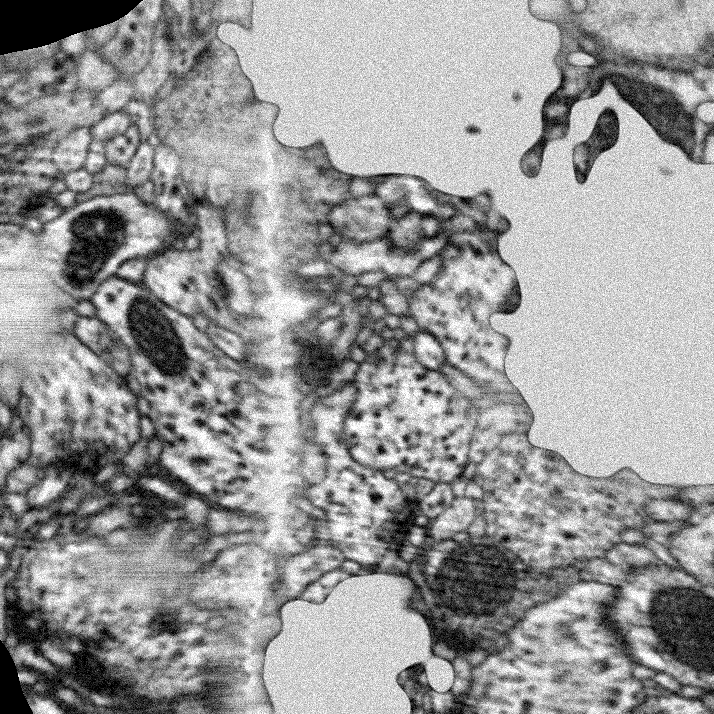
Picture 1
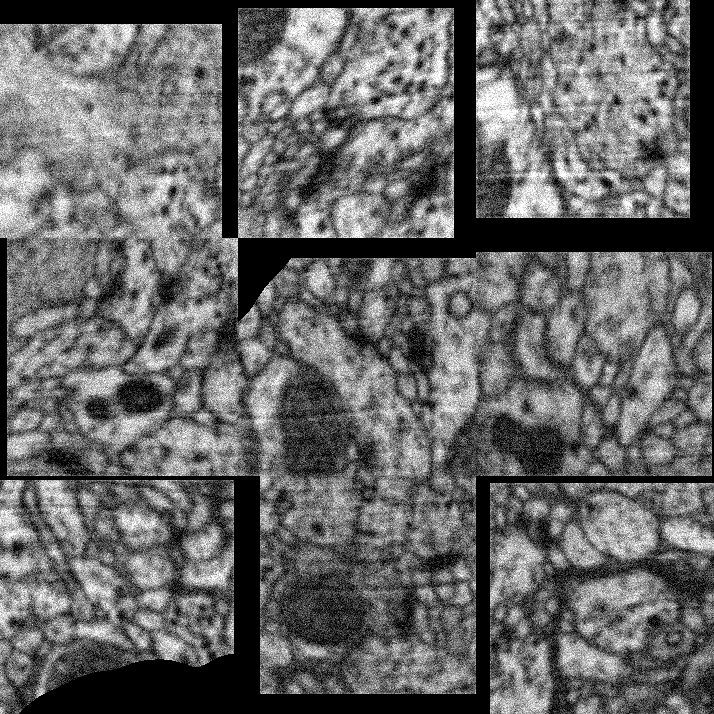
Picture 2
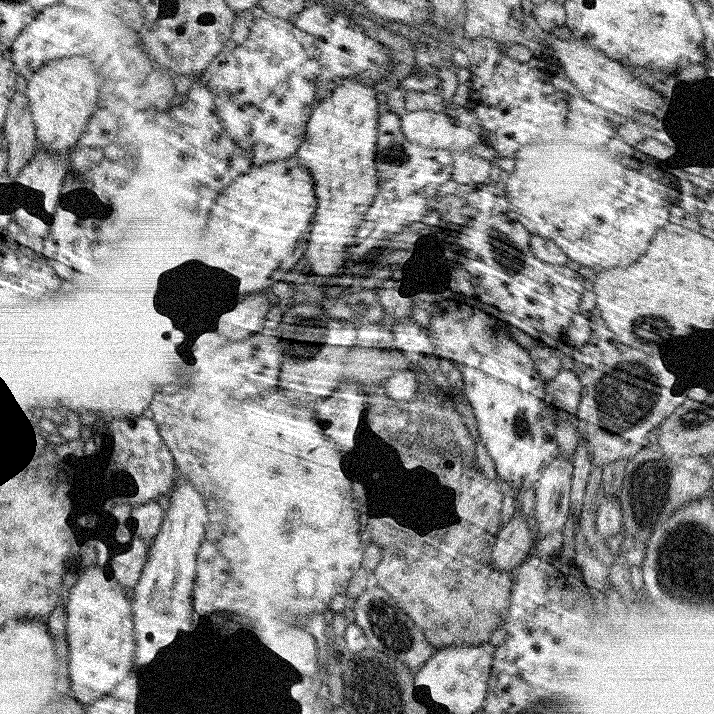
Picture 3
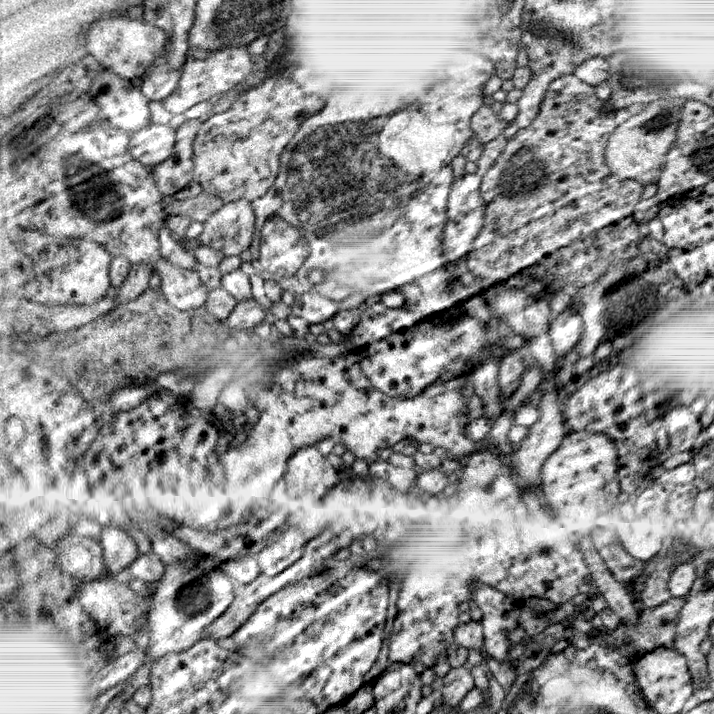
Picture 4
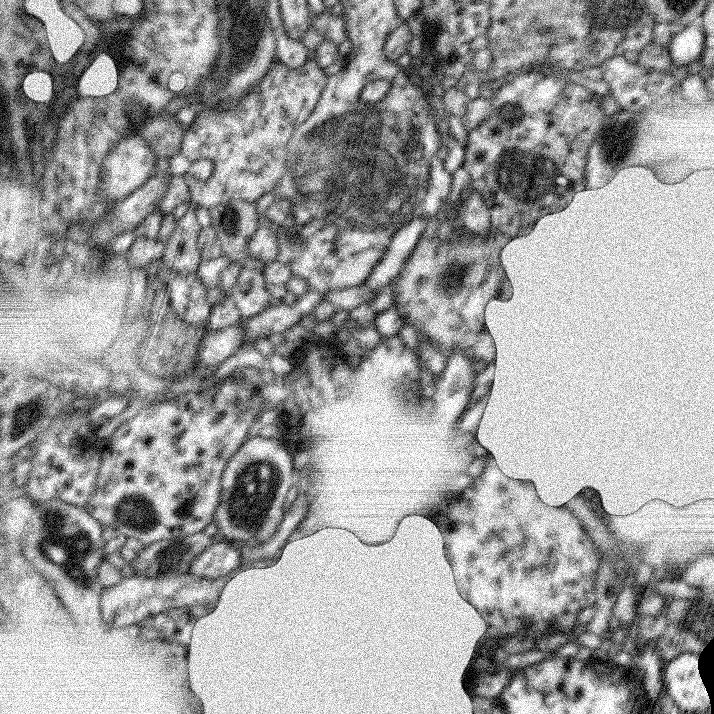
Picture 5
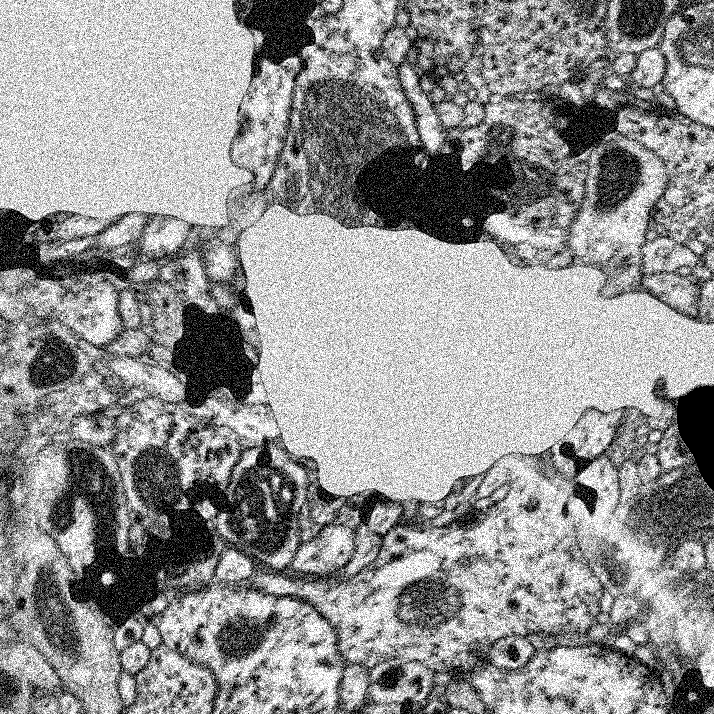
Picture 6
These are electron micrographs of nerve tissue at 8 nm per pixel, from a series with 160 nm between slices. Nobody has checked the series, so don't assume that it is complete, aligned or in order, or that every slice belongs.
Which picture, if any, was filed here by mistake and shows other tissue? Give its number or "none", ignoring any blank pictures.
3

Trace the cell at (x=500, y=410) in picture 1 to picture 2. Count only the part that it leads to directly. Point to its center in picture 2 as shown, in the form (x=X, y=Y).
(x=572, y=170)

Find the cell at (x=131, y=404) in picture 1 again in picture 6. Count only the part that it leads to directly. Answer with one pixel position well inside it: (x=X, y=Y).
(x=271, y=663)

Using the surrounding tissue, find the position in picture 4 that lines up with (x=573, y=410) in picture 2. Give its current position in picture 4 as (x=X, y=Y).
(x=144, y=195)

